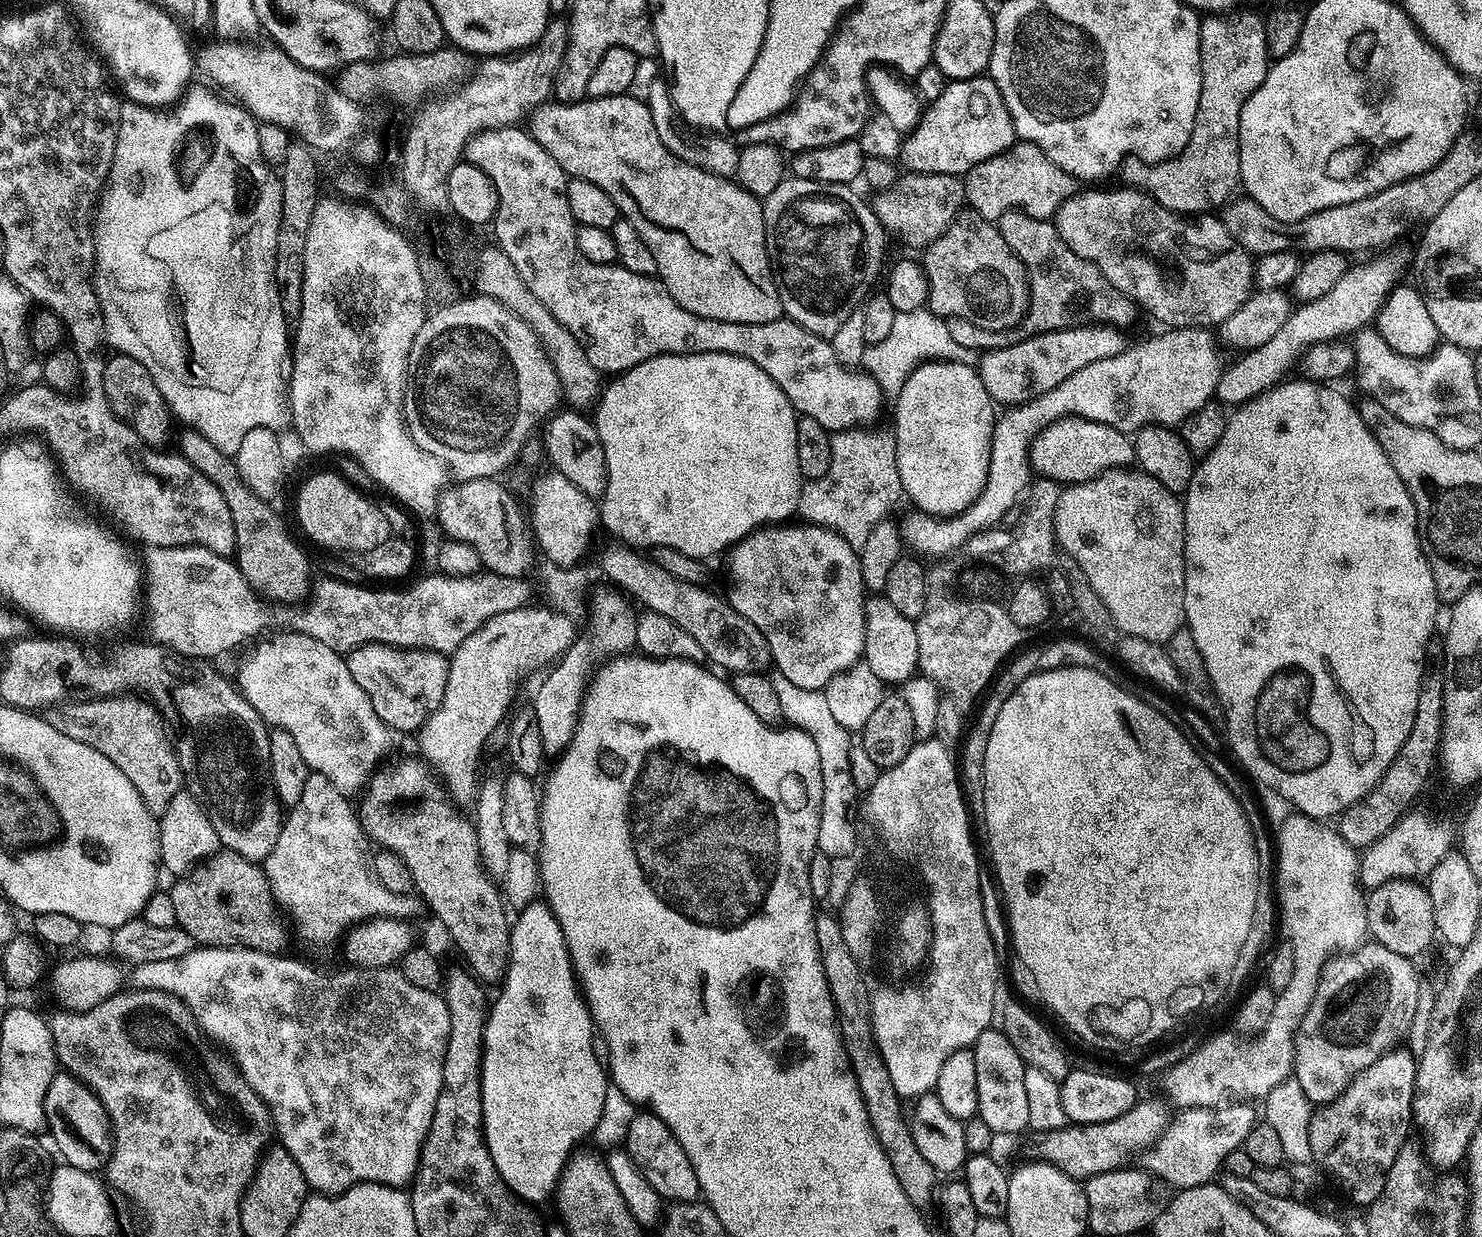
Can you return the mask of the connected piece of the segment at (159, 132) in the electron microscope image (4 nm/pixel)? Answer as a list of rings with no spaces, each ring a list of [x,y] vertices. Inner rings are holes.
[[[193,87],[185,91],[182,99],[167,112],[144,108],[141,104],[124,102],[120,105],[120,121],[118,122],[118,138],[114,146],[114,162],[112,173],[108,175],[106,191],[98,205],[98,211],[94,216],[94,227],[96,230],[96,274],[94,283],[96,292],[100,295],[100,305],[104,311],[104,335],[109,345],[116,344],[117,353],[138,358],[146,370],[150,370],[150,378],[154,378],[154,386],[162,394],[162,398],[168,403],[168,411],[172,413],[181,425],[193,428],[201,432],[218,450],[222,450],[227,456],[235,457],[236,451],[250,430],[255,427],[268,427],[270,430],[279,433],[282,428],[288,428],[290,424],[290,405],[286,391],[286,357],[290,352],[290,326],[282,326],[282,318],[285,314],[278,314],[276,304],[271,301],[270,290],[274,287],[273,278],[273,254],[276,252],[278,222],[282,214],[282,190],[280,189],[280,177],[277,175],[272,182],[266,184],[266,194],[261,197],[260,204],[244,216],[238,214],[235,209],[235,195],[215,196],[212,189],[223,184],[228,184],[228,179],[223,173],[226,166],[230,166],[228,156],[216,156],[212,164],[208,164],[206,178],[196,183],[196,188],[180,188],[180,180],[176,180],[176,172],[172,172],[172,155],[176,144],[180,144],[180,136],[192,128],[192,124],[203,124],[205,122],[222,122],[226,118],[234,118],[237,124],[244,120],[240,116],[240,106],[235,103],[223,104],[216,96],[211,96],[204,88]]]

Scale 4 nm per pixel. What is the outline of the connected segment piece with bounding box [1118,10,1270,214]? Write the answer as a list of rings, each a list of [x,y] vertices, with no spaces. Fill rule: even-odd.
[[[1225,10],[1208,14],[1200,21],[1200,69],[1202,70],[1202,94],[1196,115],[1196,125],[1192,131],[1190,142],[1178,155],[1169,160],[1160,160],[1157,164],[1147,164],[1137,156],[1129,156],[1118,169],[1125,185],[1147,193],[1166,210],[1181,214],[1204,214],[1211,204],[1224,206],[1229,203],[1231,194],[1240,184],[1240,123],[1242,122],[1242,106],[1262,86],[1270,67],[1270,57],[1266,46],[1266,30],[1264,17],[1258,11],[1240,12],[1241,10]]]

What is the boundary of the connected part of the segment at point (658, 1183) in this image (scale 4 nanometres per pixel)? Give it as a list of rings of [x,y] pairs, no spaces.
[[[637,1111],[636,1117],[630,1122],[626,1151],[646,1178],[646,1182],[650,1182],[654,1190],[658,1190],[661,1201],[691,1204],[701,1199],[698,1174],[694,1174],[694,1166],[690,1166],[690,1158],[686,1158],[686,1150],[682,1150],[670,1126],[666,1126],[666,1122],[662,1122],[662,1118],[658,1118],[655,1112]]]

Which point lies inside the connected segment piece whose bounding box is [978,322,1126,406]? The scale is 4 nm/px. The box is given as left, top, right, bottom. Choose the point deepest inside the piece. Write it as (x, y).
(1012, 375)

